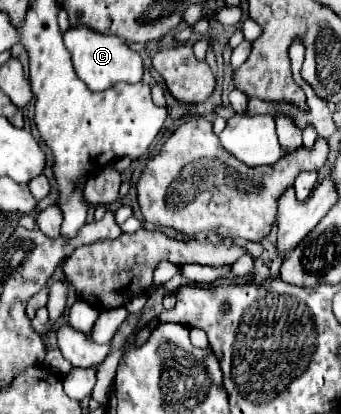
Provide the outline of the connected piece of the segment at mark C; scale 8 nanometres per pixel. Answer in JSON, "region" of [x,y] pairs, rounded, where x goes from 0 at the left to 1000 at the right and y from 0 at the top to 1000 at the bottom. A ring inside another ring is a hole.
{"region":[[[208,63],[191,82],[191,111],[214,135],[214,155],[220,155],[220,174],[226,184],[279,222],[314,217],[326,208],[337,208],[343,198],[408,198],[419,184],[419,145],[413,135],[384,121],[355,92],[343,87],[314,87],[296,82],[273,68],[255,63]]]}

